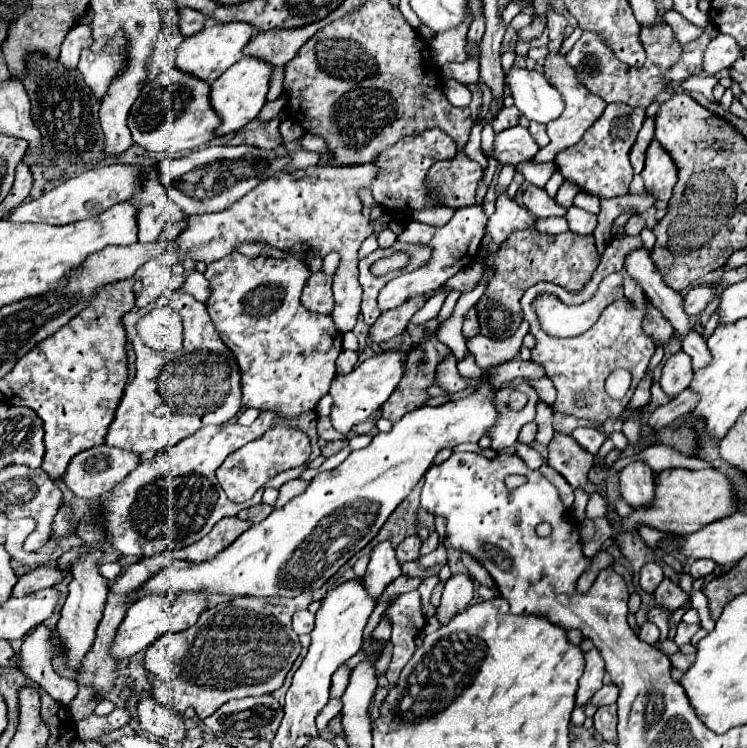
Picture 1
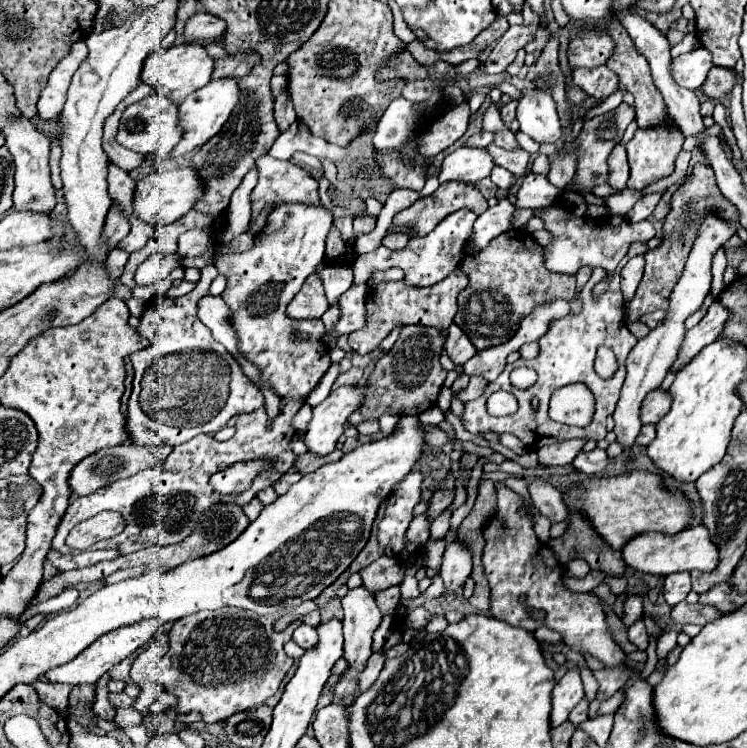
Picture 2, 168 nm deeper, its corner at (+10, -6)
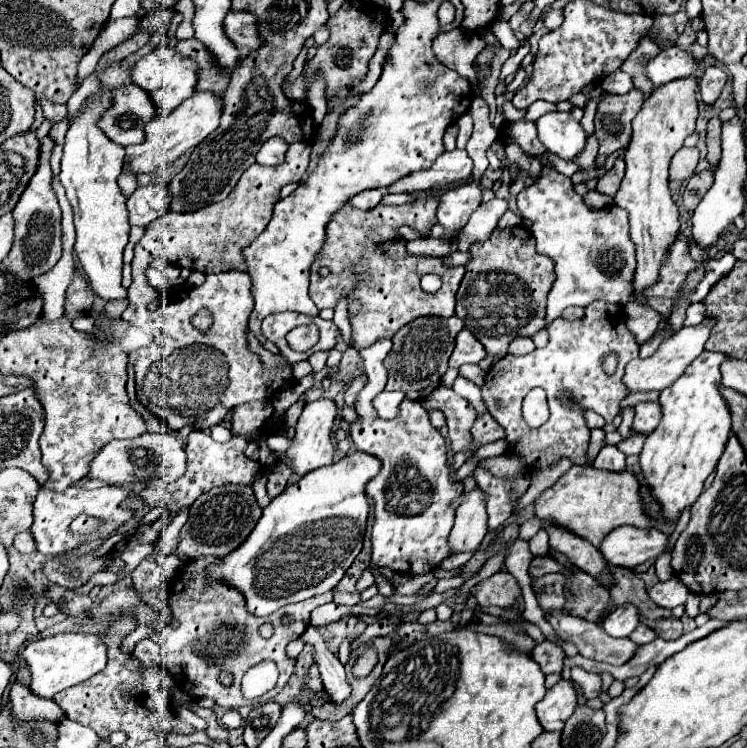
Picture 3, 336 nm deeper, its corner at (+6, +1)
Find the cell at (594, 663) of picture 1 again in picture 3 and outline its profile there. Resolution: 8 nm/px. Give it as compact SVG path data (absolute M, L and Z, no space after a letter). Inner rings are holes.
M561 679L535 705L535 713L539 711L539 723L543 731L561 731L567 717L575 711L575 707L577 707L577 693L569 681Z

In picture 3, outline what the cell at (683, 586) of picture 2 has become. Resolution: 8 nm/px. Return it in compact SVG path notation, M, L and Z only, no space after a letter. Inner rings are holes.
M673 577L673 579L665 581L665 583L657 583L647 593L649 593L649 599L657 607L673 609L677 605L685 605L685 599L689 595L689 589L685 589L685 585L681 585L681 581L677 577Z

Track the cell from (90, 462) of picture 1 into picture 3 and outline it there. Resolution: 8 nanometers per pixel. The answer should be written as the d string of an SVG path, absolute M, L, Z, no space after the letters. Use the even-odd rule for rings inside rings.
M145 433L137 439L125 441L111 441L107 443L101 453L91 461L91 479L101 479L105 483L131 483L131 481L147 481L147 479L167 479L177 481L183 477L187 467L187 453L185 443L175 433Z

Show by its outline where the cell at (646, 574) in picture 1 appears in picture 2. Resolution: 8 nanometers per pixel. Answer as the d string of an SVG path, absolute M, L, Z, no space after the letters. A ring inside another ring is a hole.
M629 594L625 600L625 608L623 608L625 626L631 626L641 616L643 616L643 594Z

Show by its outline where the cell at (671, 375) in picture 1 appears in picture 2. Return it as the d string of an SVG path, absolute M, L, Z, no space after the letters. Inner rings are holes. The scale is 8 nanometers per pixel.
M655 388L649 392L649 396L641 404L641 420L643 424L657 424L671 408L673 398L669 396L669 390Z

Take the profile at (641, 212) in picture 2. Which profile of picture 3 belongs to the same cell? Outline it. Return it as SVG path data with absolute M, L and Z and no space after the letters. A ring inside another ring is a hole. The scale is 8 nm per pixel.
M683 147L679 153L675 153L669 169L671 181L685 181L693 175L699 161L699 149L697 147Z

